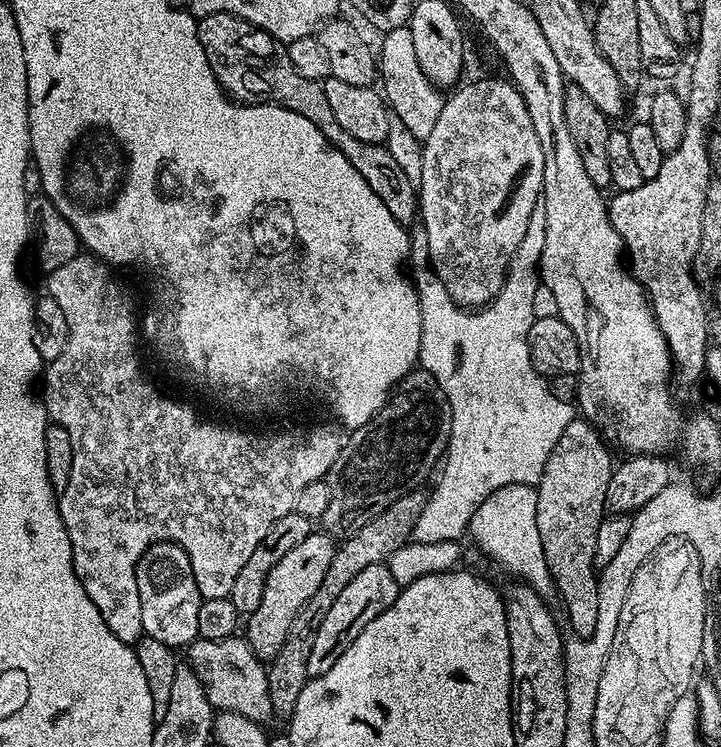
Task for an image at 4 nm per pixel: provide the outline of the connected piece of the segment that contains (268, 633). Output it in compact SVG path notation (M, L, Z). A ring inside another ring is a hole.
M314 530L281 558L274 570L270 570L266 590L262 592L262 602L258 602L258 610L247 613L242 628L243 639L247 640L250 650L254 650L258 659L271 662L278 650L282 650L282 642L286 642L286 633L294 618L298 618L298 610L302 610L302 606L310 602L314 590L322 586L322 578L326 578L326 570L330 570L330 562L334 562L337 547L337 541L327 532Z

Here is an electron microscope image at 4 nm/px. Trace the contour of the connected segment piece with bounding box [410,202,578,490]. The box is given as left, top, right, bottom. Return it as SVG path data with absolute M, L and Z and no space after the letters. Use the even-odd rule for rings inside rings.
M541 202L534 206L534 214L530 214L530 226L526 226L526 238L522 238L518 250L512 256L512 261L508 263L508 274L504 278L502 290L491 302L473 310L471 307L456 304L454 298L450 298L446 286L442 286L442 278L438 278L438 274L428 262L428 239L423 226L416 226L411 229L410 276L415 283L416 293L420 295L420 313L422 314L422 338L420 339L420 359L418 364L421 369L424 367L436 379L433 380L435 387L440 388L442 394L446 394L448 405L452 411L450 438L448 439L448 447L442 457L442 464L448 468L448 480L476 480L476 484L480 484L480 480L484 480L484 488L494 488L496 490L511 484L531 484L535 486L540 483L542 470L546 470L546 462L550 458L554 446L558 446L558 438L562 438L562 430L566 430L566 426L570 426L570 422L577 419L577 409L573 405L561 402L559 398L554 398L551 383L536 372L530 362L528 335L530 334L530 326L533 320L536 319L534 314L534 290L538 290L538 286L542 282L540 275L542 246L546 246L546 206Z

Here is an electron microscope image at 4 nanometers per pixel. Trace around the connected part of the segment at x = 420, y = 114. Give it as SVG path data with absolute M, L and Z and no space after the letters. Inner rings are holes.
M407 26L395 28L383 33L384 40L378 44L378 80L382 87L382 95L390 109L391 115L406 125L406 130L414 134L414 138L423 141L430 138L438 114L442 114L445 97L441 89L422 74L422 66L418 66L418 54L414 54L414 38L410 38Z

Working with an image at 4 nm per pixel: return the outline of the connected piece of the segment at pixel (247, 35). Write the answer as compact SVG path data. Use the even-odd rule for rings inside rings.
M225 12L199 17L196 25L196 43L202 46L206 67L212 71L214 78L220 83L221 88L228 93L231 99L251 106L285 108L290 110L293 116L306 118L306 122L313 124L316 131L321 132L324 139L332 147L337 148L341 156L346 158L346 162L350 166L354 166L358 170L358 174L362 174L362 178L366 178L370 190L374 190L374 194L378 194L380 203L386 206L386 210L390 214L394 214L397 224L412 226L417 223L417 185L412 184L410 178L406 178L406 174L394 162L394 154L390 154L387 146L362 142L358 138L354 138L354 134L346 134L346 130L342 130L342 126L338 126L338 122L334 118L334 110L330 110L330 102L326 102L326 90L323 83L319 80L302 78L302 74L298 74L294 70L286 44L283 44L280 40L275 40L268 32L250 30L250 25L246 21L239 20L237 16L231 16Z

